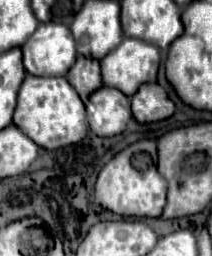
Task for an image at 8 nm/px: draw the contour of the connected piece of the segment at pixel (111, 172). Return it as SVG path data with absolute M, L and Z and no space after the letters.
M154 139L136 141L128 145L124 151L120 151L112 161L108 161L98 173L94 195L104 209L116 215L160 217L166 205L166 181L164 177L160 177L156 169L156 141Z

